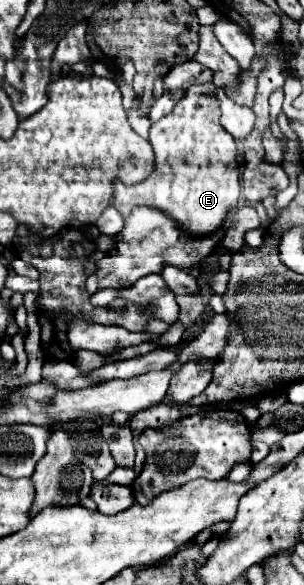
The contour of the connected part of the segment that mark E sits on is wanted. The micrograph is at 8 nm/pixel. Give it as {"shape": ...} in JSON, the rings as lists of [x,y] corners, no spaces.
{"shape":[[[211,84],[191,86],[187,90],[187,96],[183,96],[185,100],[179,102],[169,116],[151,124],[149,142],[155,152],[155,170],[151,172],[151,176],[147,176],[139,184],[125,186],[115,182],[115,188],[113,188],[113,206],[123,216],[125,216],[125,208],[149,206],[165,212],[179,228],[183,228],[183,232],[191,236],[211,236],[223,228],[229,210],[237,206],[241,186],[239,186],[239,170],[235,160],[237,144],[233,136],[219,124],[219,106],[217,106],[217,100],[209,94],[211,88],[213,88]]]}

